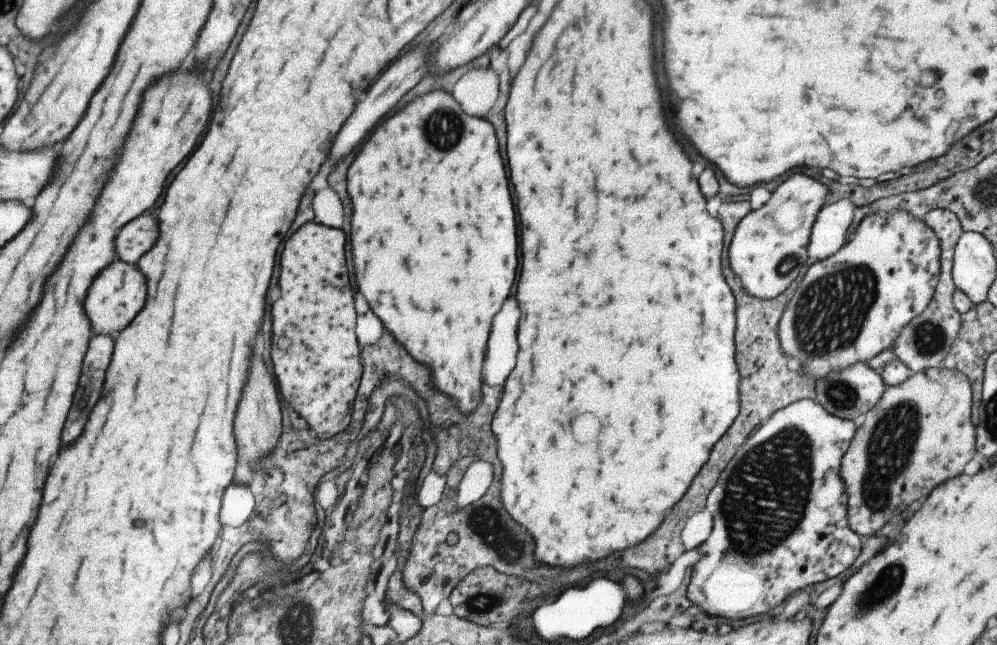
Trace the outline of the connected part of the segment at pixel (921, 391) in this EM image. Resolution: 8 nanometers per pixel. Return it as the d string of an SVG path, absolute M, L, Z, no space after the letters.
M943 366L912 372L902 383L885 386L880 399L864 414L863 423L856 427L840 460L839 474L846 490L846 521L853 532L861 538L870 537L891 516L899 514L909 500L927 498L941 480L949 480L963 472L963 466L975 453L971 403L967 377Z

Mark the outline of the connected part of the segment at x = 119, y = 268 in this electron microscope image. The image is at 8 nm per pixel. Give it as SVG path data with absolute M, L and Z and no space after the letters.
M113 262L113 266L105 266L103 272L99 272L97 280L91 282L91 294L83 300L83 310L87 318L91 318L91 330L93 334L111 334L121 332L123 326L127 326L135 314L141 310L145 302L145 280L139 274L135 266Z

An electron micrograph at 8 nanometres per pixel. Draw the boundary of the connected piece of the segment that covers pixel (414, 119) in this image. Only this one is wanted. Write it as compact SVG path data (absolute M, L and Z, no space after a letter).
M433 89L423 96L413 98L409 104L405 104L397 114L383 120L379 126L373 128L373 134L361 144L359 152L355 154L353 162L347 168L347 194L353 202L353 214L351 214L351 236L349 246L353 254L353 268L355 268L355 282L357 290L363 294L365 302L369 304L371 312L381 320L383 328L407 350L407 354L431 366L431 378L433 386L451 396L456 407L464 414L473 412L473 408L479 402L479 390L481 390L481 362L485 356L485 342L491 326L491 318L501 308L503 300L507 298L513 280L515 280L515 268L517 268L517 228L515 228L515 212L511 204L511 196L507 190L507 180L503 174L503 162L499 158L497 140L491 124L483 118L471 118L471 115L463 114L461 105L449 94L441 89Z

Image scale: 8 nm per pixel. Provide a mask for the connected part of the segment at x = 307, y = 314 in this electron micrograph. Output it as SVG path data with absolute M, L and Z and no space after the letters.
M313 222L295 230L279 256L279 298L271 304L271 374L277 393L320 439L347 428L361 376L343 246L341 230Z

